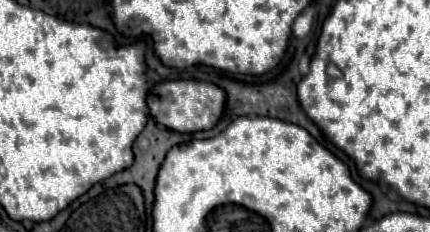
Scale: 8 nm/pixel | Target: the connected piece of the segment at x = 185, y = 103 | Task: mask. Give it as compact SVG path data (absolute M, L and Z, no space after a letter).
M165 80L161 84L155 84L149 92L147 104L149 104L149 112L151 116L167 126L169 130L175 132L199 132L199 130L211 130L221 114L223 114L223 106L225 106L225 90L211 84L211 82L203 82L203 80Z

